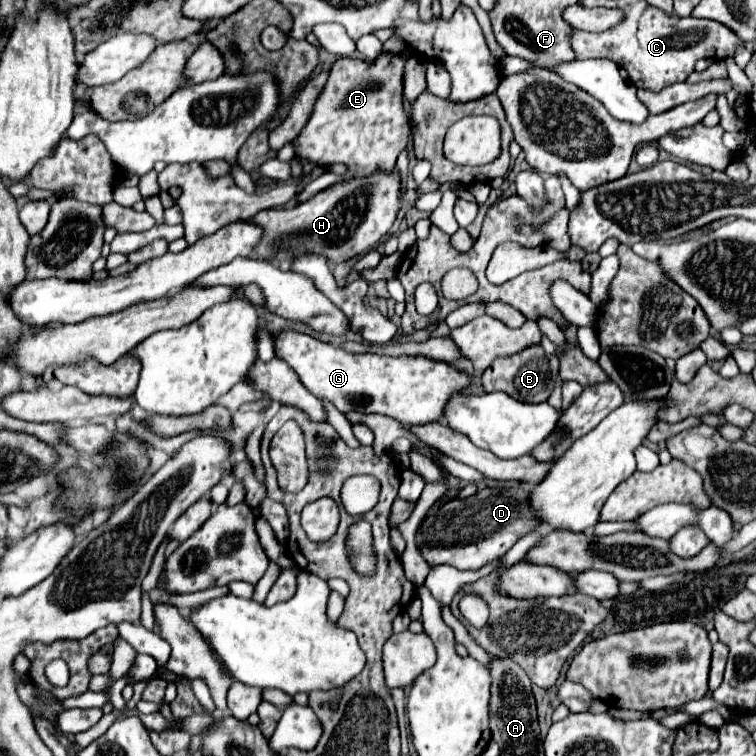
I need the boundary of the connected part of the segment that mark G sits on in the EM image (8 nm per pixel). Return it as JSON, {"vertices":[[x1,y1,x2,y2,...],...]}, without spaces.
{"vertices":[[282,331,276,337,276,355,300,375,302,383,318,399,332,401,338,411,380,413,398,419,402,425,426,425,428,421,442,419,448,397,452,393,464,393,472,385,468,373,444,361,426,357,380,357,370,353,354,355,298,331]]}

